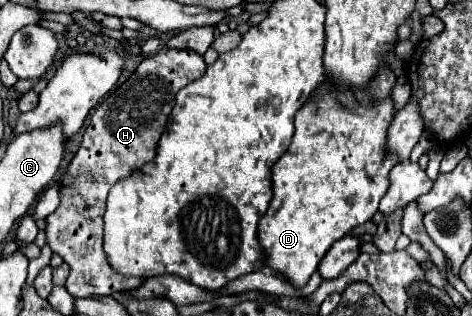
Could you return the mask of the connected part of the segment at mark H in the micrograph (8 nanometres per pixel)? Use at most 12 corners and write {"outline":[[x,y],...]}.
{"outline":[[161,49],[95,109],[47,217],[75,299],[143,279],[103,251],[107,193],[155,159],[199,53]]}

